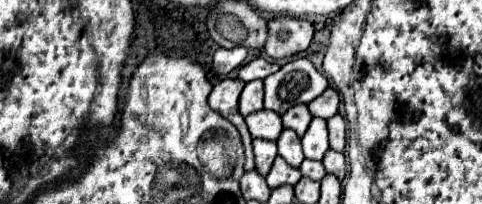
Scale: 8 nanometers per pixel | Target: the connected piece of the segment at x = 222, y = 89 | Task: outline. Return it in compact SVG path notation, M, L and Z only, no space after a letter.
M224 79L224 81L214 85L214 89L208 97L208 103L214 111L218 111L222 117L226 117L228 121L232 121L238 127L238 131L242 135L242 141L244 141L244 155L246 155L244 171L252 171L254 169L252 137L250 137L250 131L246 127L244 117L238 111L238 97L240 97L242 89L244 89L244 83L240 79Z

